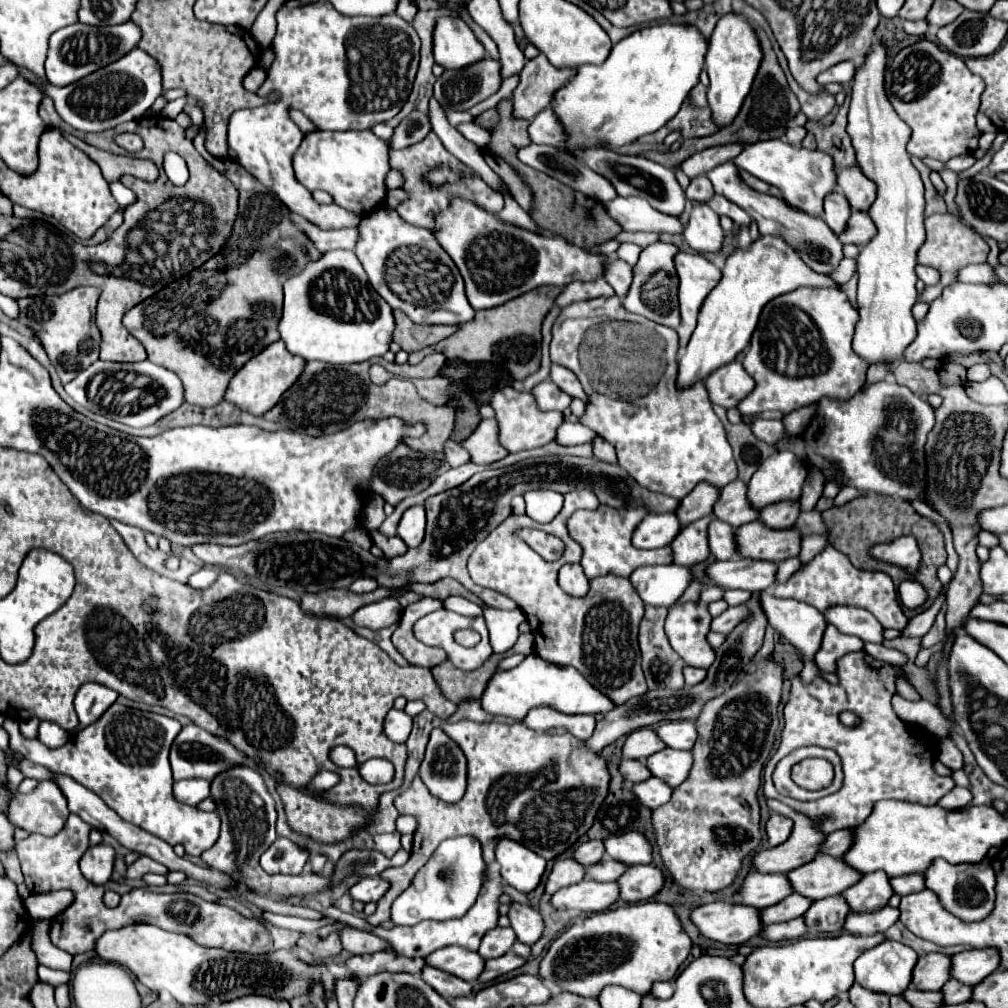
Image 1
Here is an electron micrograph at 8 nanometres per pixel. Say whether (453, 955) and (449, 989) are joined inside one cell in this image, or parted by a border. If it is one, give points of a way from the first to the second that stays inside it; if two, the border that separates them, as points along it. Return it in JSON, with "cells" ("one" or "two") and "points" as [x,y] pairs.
{"cells":"two","points":[[426,965],[475,984]]}

